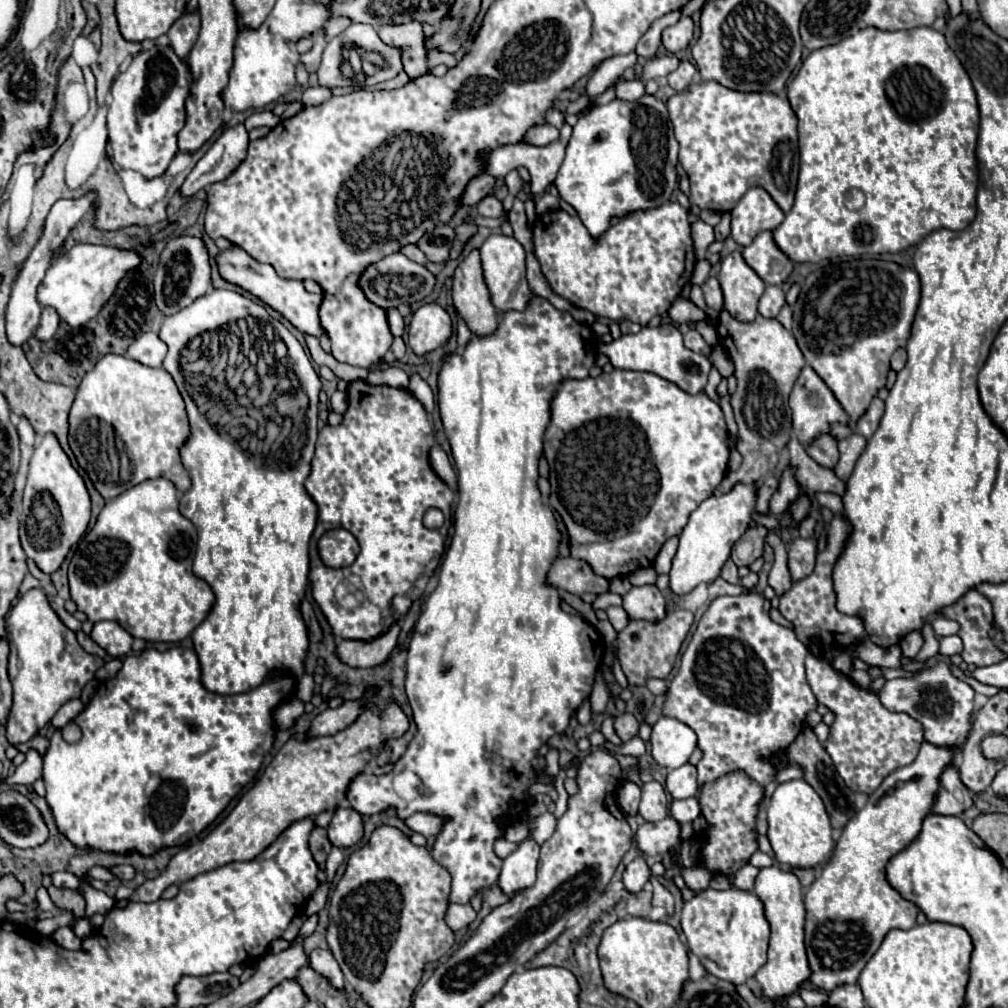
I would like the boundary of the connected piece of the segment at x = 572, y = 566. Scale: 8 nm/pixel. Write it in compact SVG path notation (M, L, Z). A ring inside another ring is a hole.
M555 515L558 530L562 535L558 558L554 561L554 565L548 571L548 581L550 585L570 591L574 595L582 595L582 593L606 593L608 591L608 579L600 577L592 571L592 567L582 561L582 559L574 559L570 556L570 542L566 527L562 518ZM564 561L564 563L562 563Z

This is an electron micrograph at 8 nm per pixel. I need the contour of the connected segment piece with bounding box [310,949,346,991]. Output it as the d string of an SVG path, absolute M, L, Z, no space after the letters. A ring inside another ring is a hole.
M314 949L312 955L310 955L310 965L314 967L316 973L320 973L334 989L342 991L346 989L346 983L344 983L344 975L338 967L338 963L334 961L334 955L330 951L322 951L322 949Z

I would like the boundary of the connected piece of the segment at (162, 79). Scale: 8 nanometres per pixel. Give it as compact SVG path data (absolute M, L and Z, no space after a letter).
M154 45L148 51L140 51L132 57L130 65L120 71L120 75L112 83L112 99L108 103L108 131L110 131L110 147L112 147L112 161L122 169L140 171L146 179L160 177L172 157L178 153L178 133L186 123L186 107L184 101L190 95L190 67L182 61L172 47Z

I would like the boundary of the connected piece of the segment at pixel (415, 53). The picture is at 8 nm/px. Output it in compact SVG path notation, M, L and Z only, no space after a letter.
M408 21L400 25L382 25L378 35L386 45L404 49L402 61L404 71L410 79L416 79L426 73L426 49L424 49L424 31L418 21Z

